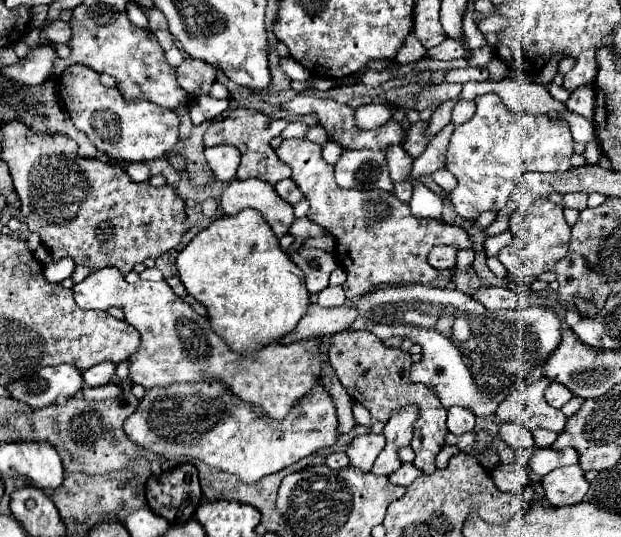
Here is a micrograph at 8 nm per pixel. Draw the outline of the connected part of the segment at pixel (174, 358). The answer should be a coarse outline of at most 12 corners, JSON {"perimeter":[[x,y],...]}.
{"perimeter":[[117,268],[75,284],[121,306],[145,388],[213,378],[283,420],[321,372],[321,340],[235,352],[165,280]]}

